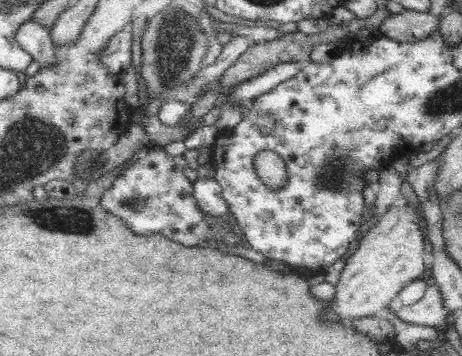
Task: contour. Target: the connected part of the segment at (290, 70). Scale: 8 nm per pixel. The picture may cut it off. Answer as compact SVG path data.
M286 62L276 68L269 69L265 74L255 76L251 80L244 82L228 98L238 98L244 100L260 99L265 94L272 93L282 82L286 82L294 75L298 74L294 64L296 62Z

